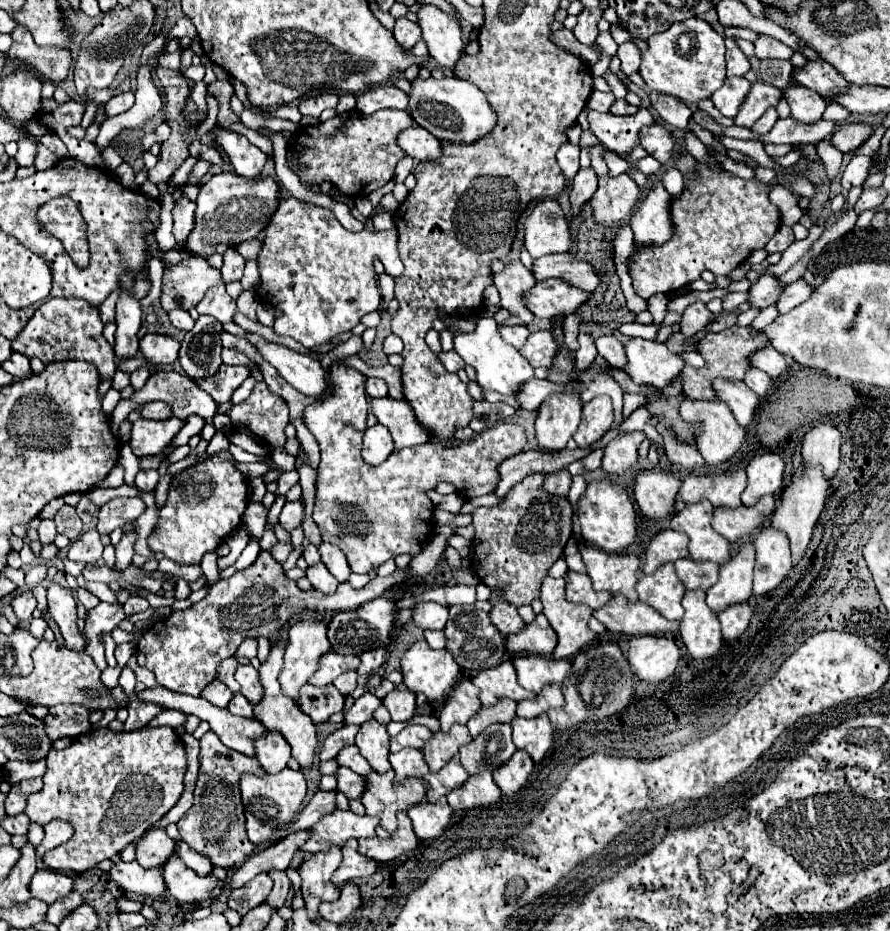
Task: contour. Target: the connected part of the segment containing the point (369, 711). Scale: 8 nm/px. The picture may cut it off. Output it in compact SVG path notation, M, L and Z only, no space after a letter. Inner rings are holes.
M363 694L359 700L355 700L353 708L345 714L345 724L361 724L373 718L373 712L383 704L375 694Z

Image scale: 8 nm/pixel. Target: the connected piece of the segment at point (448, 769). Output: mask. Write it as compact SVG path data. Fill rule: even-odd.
M453 758L453 762L449 762L447 766L443 766L437 774L427 774L423 778L423 782L429 786L429 796L427 800L433 804L439 798L447 796L449 792L461 788L467 782L469 774L465 772L465 768L459 764L459 758Z

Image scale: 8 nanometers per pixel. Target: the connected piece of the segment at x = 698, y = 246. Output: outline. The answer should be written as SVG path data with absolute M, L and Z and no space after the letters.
M697 164L699 168L699 182L685 182L685 190L681 196L671 200L671 220L673 220L673 238L665 242L663 246L649 246L633 250L629 256L629 272L633 278L635 292L649 300L653 294L669 294L673 290L679 290L691 282L695 282L703 270L711 270L715 276L729 274L735 270L745 258L757 250L763 248L771 236L779 230L779 210L769 202L769 184L763 184L759 180L741 180L731 174L715 174L705 164Z

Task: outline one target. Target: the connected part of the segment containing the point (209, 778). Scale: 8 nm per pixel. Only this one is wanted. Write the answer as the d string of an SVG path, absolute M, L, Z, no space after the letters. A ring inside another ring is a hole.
M209 730L201 738L199 778L197 778L193 806L177 822L181 840L189 844L191 850L207 856L213 866L221 866L227 870L241 866L255 852L255 846L247 840L247 830L245 830L245 814L239 790L239 778L243 774L253 774L263 778L265 770L261 768L257 758L247 758L241 752L227 748L217 738L217 734Z

